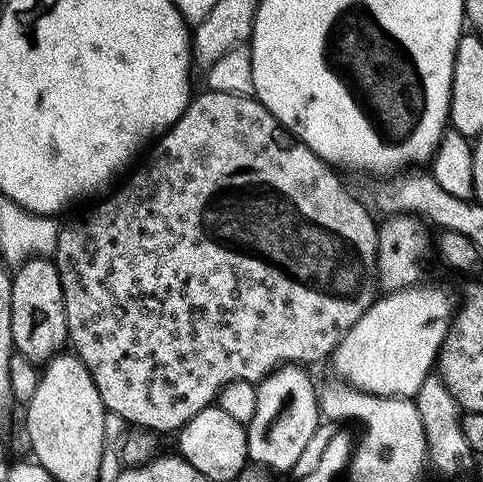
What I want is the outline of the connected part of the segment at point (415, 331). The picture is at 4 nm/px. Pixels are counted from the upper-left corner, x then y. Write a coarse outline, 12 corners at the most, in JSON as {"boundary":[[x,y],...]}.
{"boundary":[[447,292],[377,297],[330,355],[337,379],[412,398],[453,317]]}

